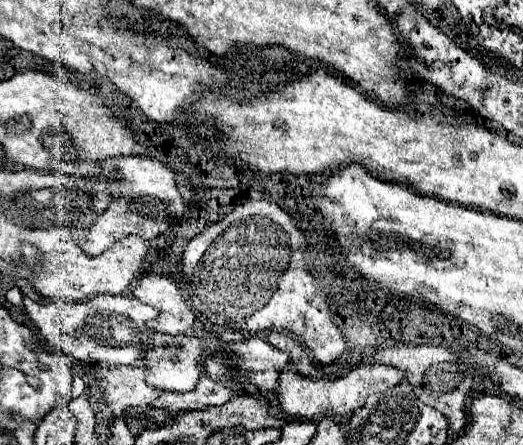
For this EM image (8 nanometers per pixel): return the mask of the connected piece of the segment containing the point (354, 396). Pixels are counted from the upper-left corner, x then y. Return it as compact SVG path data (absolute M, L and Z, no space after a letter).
M365 365L359 367L339 379L309 379L309 377L301 377L299 373L295 373L293 369L283 369L279 375L279 385L277 385L277 395L279 395L279 409L287 415L287 417L297 417L303 421L315 421L319 417L325 415L345 415L345 413L353 413L355 409L363 407L363 403L367 401L369 395L377 395L383 393L391 387L395 387L395 383L401 383L403 373L395 371L395 367L385 367L385 365Z

